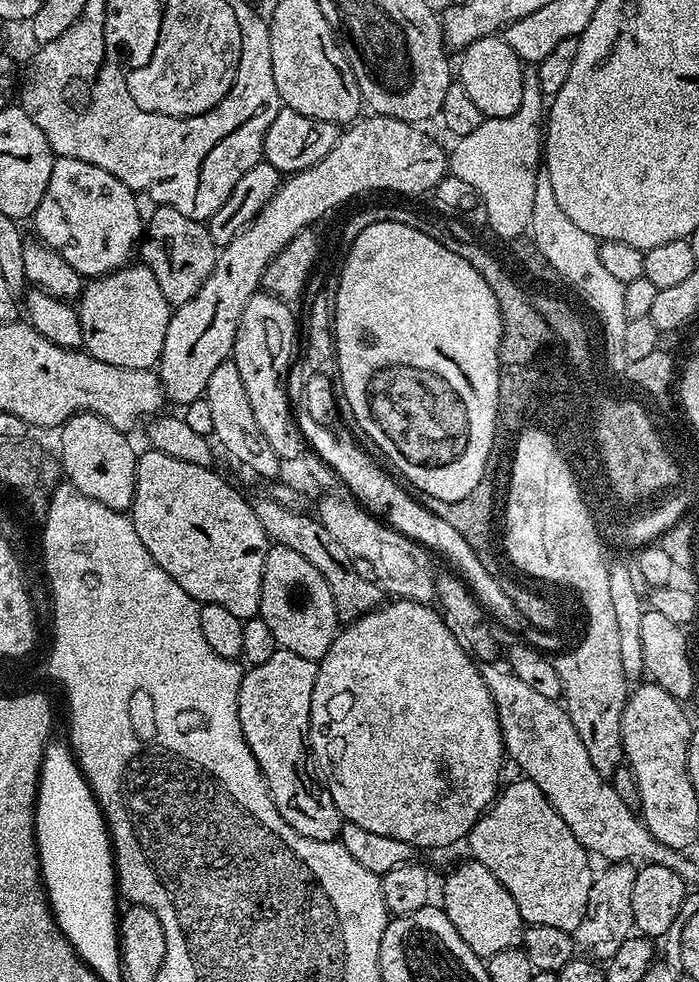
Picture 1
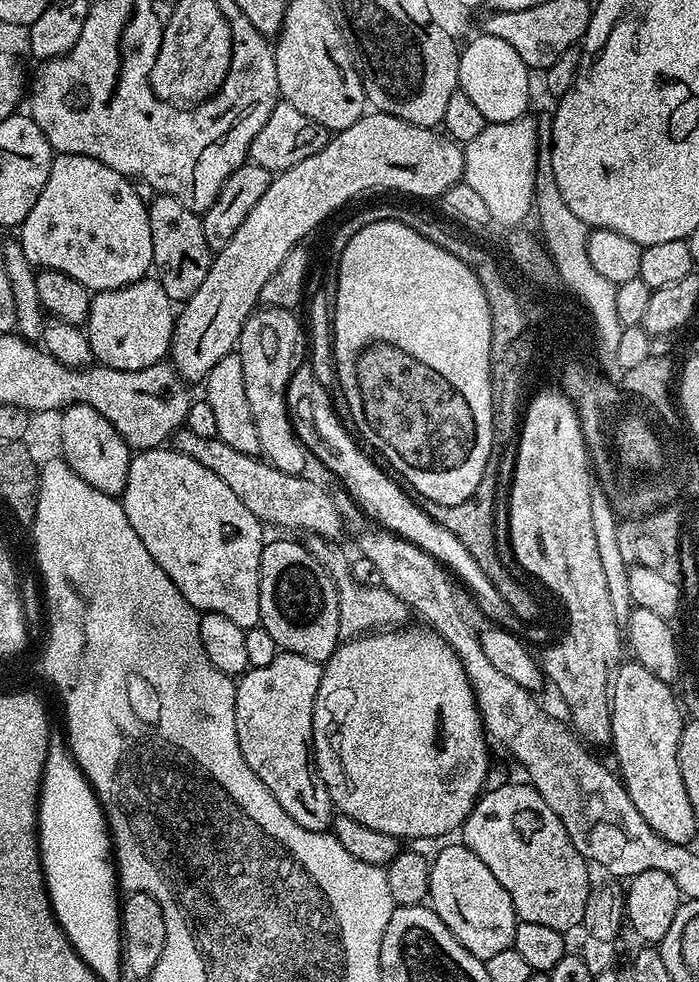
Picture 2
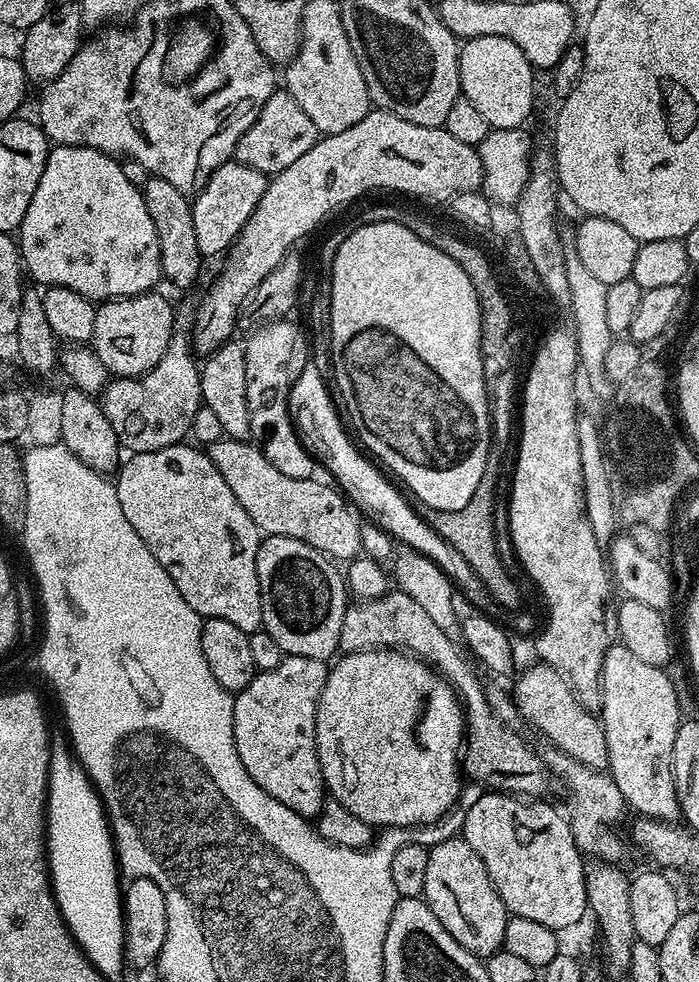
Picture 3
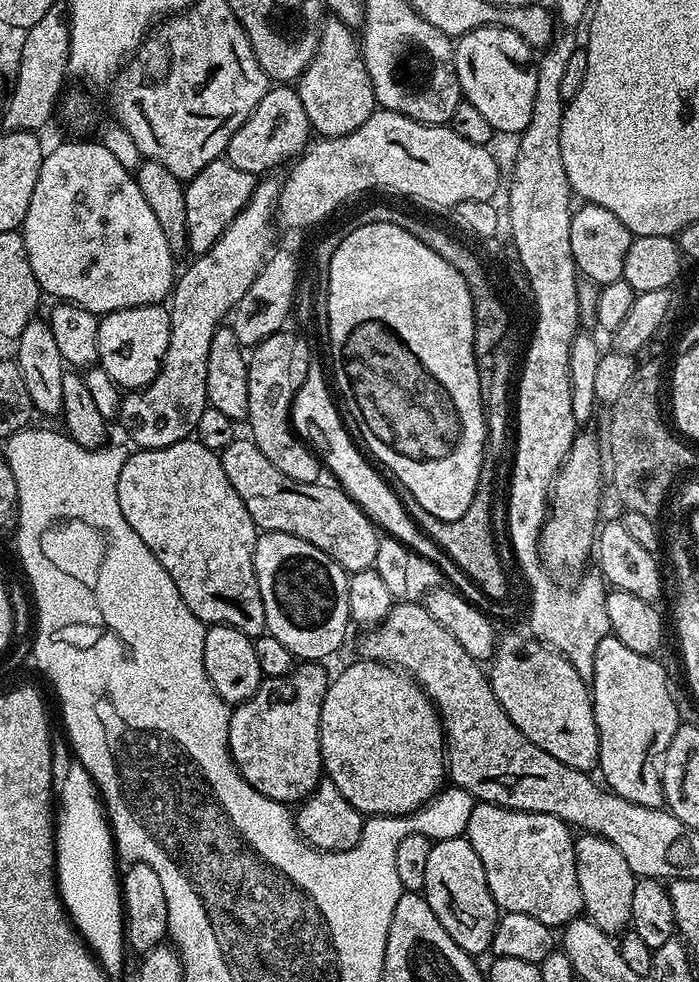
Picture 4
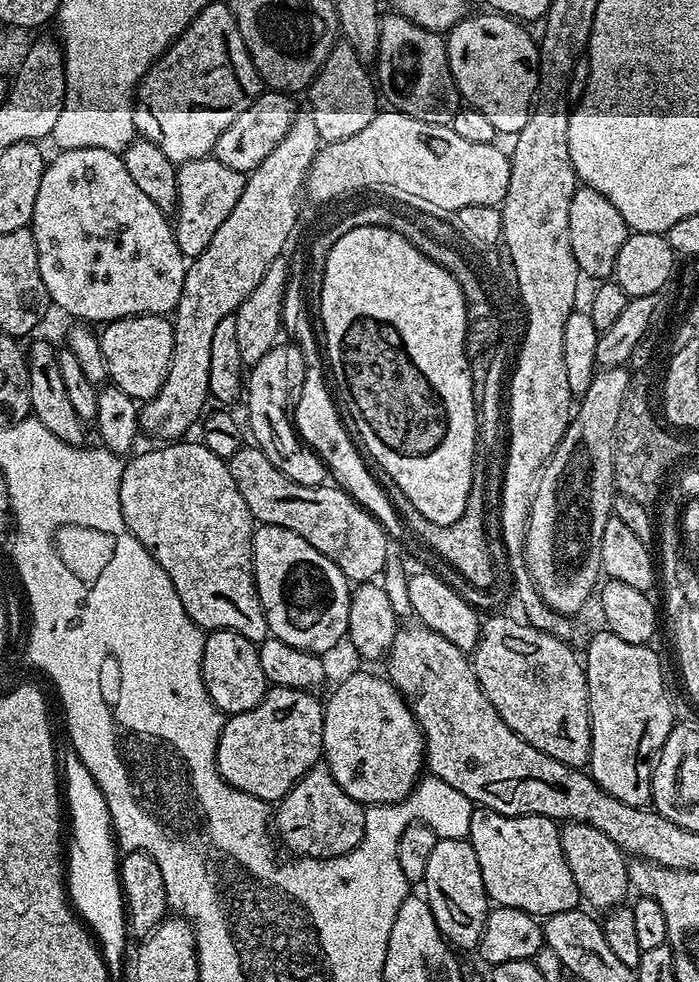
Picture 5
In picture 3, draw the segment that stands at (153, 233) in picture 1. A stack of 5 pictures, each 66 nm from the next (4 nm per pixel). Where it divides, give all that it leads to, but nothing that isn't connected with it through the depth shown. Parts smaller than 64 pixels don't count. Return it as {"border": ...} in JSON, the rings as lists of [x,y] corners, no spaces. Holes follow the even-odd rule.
{"border":[[[152,176],[143,186],[146,210],[150,210],[150,218],[154,218],[154,230],[158,230],[158,246],[160,247],[160,270],[165,281],[169,280],[176,288],[188,288],[200,276],[202,257],[198,250],[198,242],[194,235],[194,218],[189,197],[178,186],[170,186],[166,178]]]}

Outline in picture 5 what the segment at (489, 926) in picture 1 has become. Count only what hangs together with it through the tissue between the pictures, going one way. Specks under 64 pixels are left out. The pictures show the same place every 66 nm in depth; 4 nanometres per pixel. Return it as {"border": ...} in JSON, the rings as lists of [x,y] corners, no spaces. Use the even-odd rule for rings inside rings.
{"border":[[[437,839],[426,865],[422,892],[445,940],[457,949],[475,949],[480,943],[482,930],[486,926],[490,901],[486,886],[482,882],[478,854],[474,854],[467,840]]]}

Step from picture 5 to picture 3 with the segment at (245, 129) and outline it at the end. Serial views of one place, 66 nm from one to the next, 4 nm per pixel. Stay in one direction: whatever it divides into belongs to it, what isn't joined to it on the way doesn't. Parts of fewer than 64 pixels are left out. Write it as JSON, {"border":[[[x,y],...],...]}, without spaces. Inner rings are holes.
{"border":[[[277,90],[270,94],[270,98],[266,98],[266,106],[262,106],[254,126],[250,126],[250,130],[238,138],[234,160],[271,178],[286,170],[286,166],[291,166],[297,158],[302,158],[302,154],[306,154],[306,150],[310,150],[310,146],[314,146],[321,135],[318,126],[310,122],[310,117],[302,111],[298,102],[294,102],[291,94],[287,90]]]}

